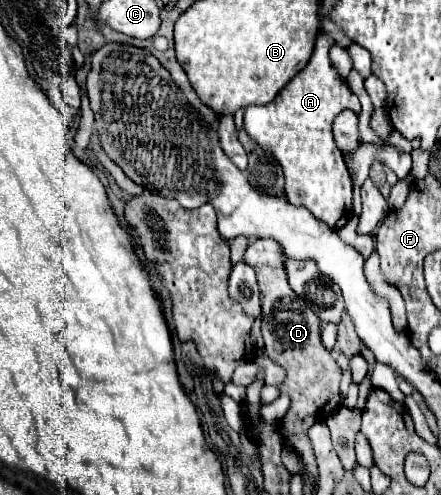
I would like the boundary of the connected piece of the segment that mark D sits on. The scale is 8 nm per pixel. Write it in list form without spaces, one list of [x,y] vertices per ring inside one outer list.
[[[253,238],[251,244],[247,246],[245,262],[255,268],[257,282],[259,282],[259,288],[261,288],[261,302],[263,302],[261,334],[263,334],[263,340],[265,340],[267,356],[271,360],[279,362],[287,370],[287,378],[279,386],[279,392],[287,392],[291,396],[291,408],[289,408],[289,412],[285,414],[285,418],[281,422],[281,434],[291,442],[291,446],[297,450],[297,454],[305,460],[309,474],[317,476],[317,464],[315,464],[315,458],[313,458],[313,452],[311,452],[311,444],[309,444],[309,438],[307,438],[307,428],[311,424],[315,424],[321,414],[329,414],[341,406],[341,392],[339,388],[341,370],[337,368],[331,352],[325,350],[325,346],[321,342],[321,322],[319,322],[317,314],[311,310],[307,300],[303,300],[301,296],[297,296],[293,292],[293,288],[287,282],[287,272],[285,272],[283,252],[279,250],[279,242],[271,240],[271,238]]]

